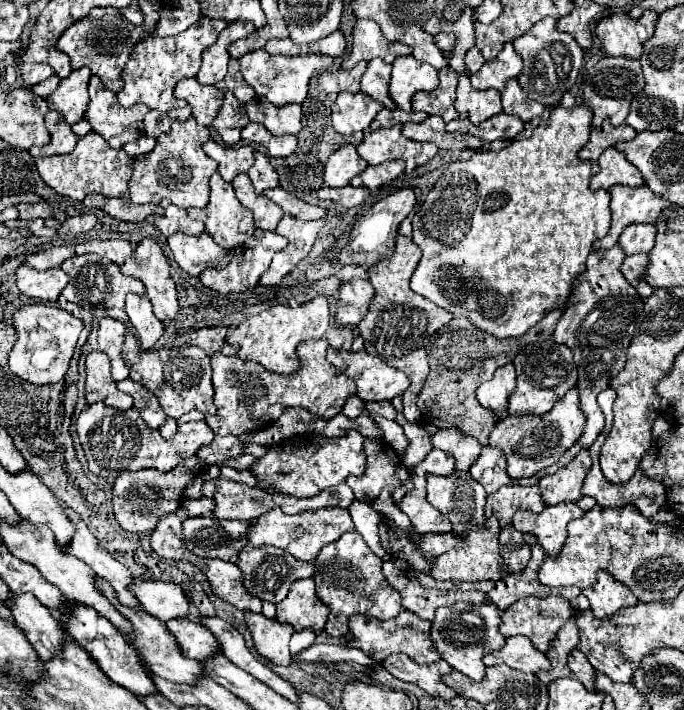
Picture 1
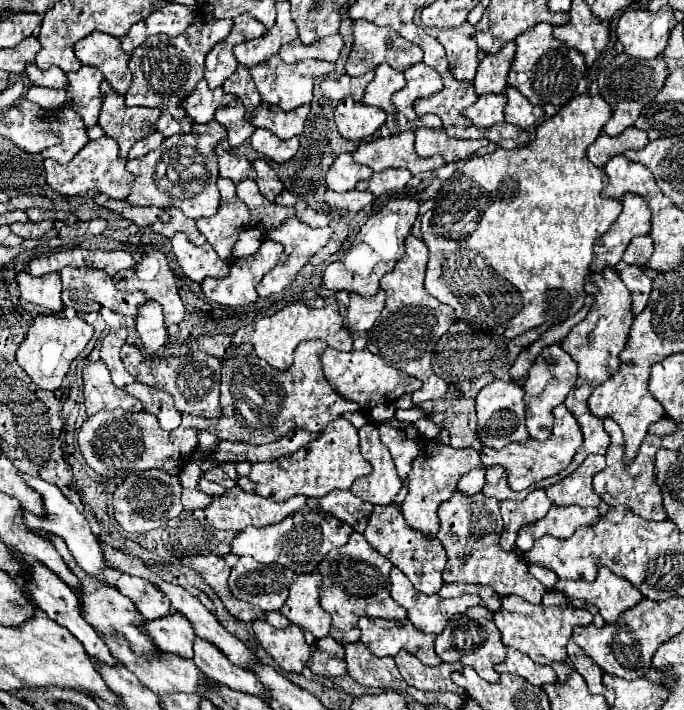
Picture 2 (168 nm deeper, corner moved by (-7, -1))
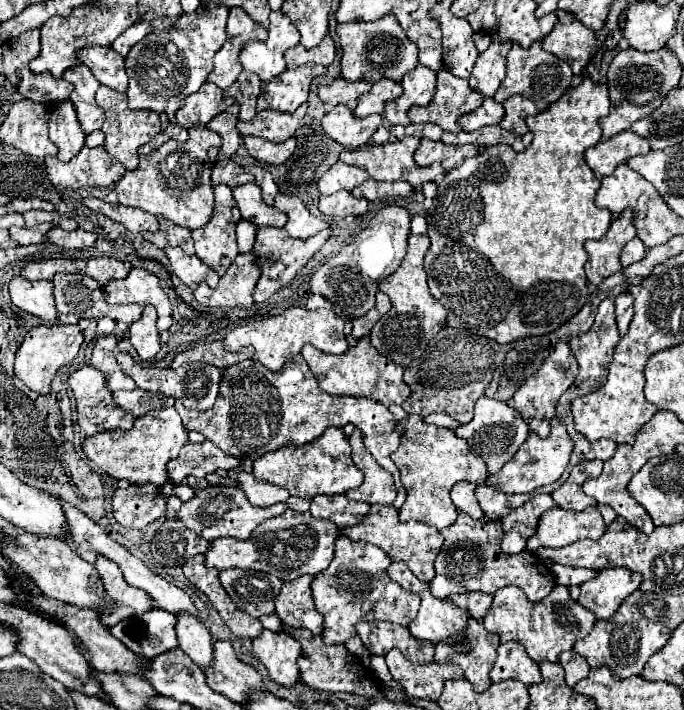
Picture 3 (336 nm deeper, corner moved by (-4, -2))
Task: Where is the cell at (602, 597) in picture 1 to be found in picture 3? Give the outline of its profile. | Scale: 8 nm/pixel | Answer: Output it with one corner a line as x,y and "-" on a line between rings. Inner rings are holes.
602,569
596,579
580,585
580,605
598,619
610,619
622,601
640,587
640,575
628,569

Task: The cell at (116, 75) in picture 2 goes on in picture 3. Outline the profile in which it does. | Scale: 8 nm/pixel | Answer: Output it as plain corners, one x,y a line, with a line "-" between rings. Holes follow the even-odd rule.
84,47
84,51
78,51
78,59
90,67
92,75
102,85
108,85
120,93
126,91
128,75
124,71
124,57
112,47

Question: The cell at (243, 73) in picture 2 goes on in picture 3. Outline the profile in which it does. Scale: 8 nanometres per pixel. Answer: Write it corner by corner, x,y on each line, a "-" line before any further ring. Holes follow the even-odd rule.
242,71
236,83
232,83
224,93
232,97
240,105
238,119
250,121
256,115
256,99
260,95
260,77
252,75
250,71

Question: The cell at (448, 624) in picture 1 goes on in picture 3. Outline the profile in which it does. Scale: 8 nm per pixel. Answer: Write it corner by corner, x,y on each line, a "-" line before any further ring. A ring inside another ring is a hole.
470,619
460,635
454,635
436,645
434,661
460,665
474,691
484,693
492,685
488,673
494,667
498,645
498,637
486,631
482,621

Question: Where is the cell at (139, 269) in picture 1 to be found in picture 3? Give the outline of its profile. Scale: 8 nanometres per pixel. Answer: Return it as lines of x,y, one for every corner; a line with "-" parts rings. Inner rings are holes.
140,267
132,269
126,279
108,283
104,287
104,299
112,305
126,305
126,303
154,305
158,313
158,321
156,321
158,331
164,331
172,325
170,301
164,295
158,277

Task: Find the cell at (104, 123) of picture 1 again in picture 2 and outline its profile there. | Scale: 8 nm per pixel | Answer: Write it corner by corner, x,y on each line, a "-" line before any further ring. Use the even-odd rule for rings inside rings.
105,80
101,82
101,96
103,96
103,108
99,116
99,126
105,130
107,136
111,136
119,148
121,156
127,158
129,148
155,132
157,118
161,110
155,108
129,108

